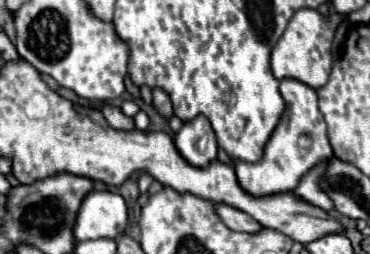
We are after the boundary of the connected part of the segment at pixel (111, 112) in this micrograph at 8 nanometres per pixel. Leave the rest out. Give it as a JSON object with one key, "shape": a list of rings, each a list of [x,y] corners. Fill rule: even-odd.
{"shape":[[[104,107],[102,109],[106,121],[110,123],[110,127],[114,129],[120,129],[120,131],[130,131],[134,129],[134,121],[130,117],[126,117],[118,107]]]}

